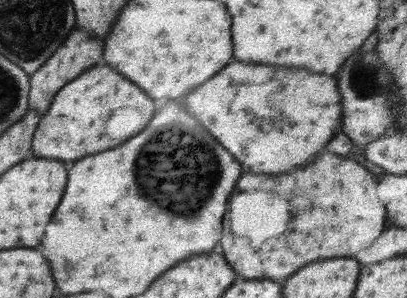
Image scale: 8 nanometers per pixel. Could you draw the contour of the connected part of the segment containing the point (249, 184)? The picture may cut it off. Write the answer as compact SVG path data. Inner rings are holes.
M328 150L317 155L315 164L301 168L299 172L291 172L285 176L265 176L265 174L243 174L243 180L239 180L239 192L253 192L253 190L273 190L281 196L285 196L291 202L291 224L289 230L281 238L271 238L261 252L251 248L251 242L247 238L237 238L231 232L231 222L227 216L227 232L223 232L223 254L231 264L235 264L235 272L239 272L245 278L289 278L299 268L303 268L309 262L321 260L321 258L333 258L333 256L355 256L361 246L369 248L375 240L379 230L383 230L383 224L387 222L387 208L379 196L380 182L377 176L365 170L361 163L355 159L341 157Z

